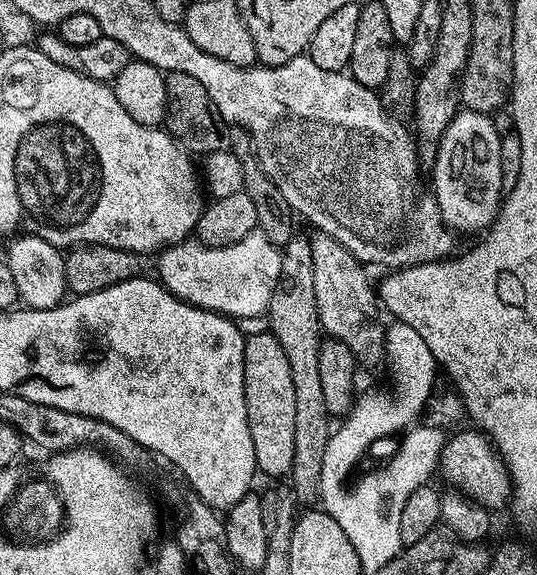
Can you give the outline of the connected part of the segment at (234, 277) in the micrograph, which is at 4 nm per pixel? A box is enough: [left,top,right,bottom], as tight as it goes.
[157,231,282,319]

